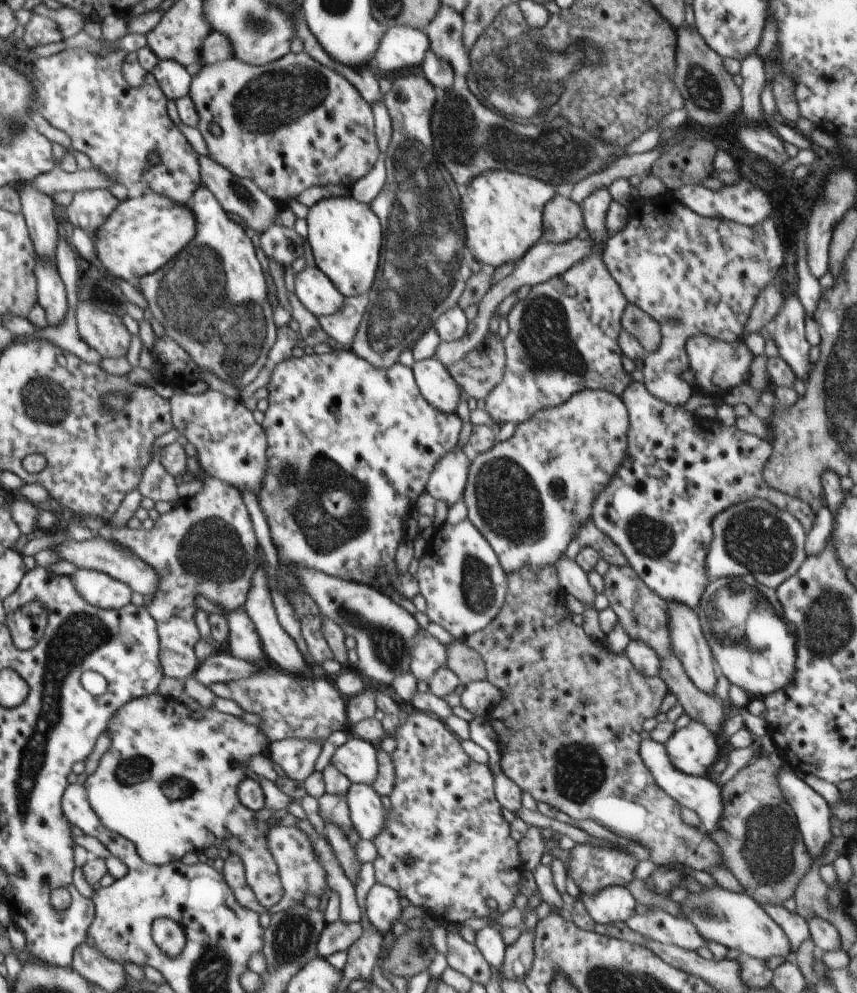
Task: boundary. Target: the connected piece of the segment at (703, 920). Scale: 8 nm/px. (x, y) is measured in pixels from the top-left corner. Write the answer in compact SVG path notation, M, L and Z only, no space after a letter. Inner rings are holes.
M718 886L698 892L690 892L689 898L681 904L683 919L694 923L703 939L719 942L728 949L736 949L748 956L766 960L772 957L793 957L790 940L784 930L746 893L734 893Z

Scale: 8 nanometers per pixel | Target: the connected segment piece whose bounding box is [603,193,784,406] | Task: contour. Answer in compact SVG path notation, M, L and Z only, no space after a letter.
M669 193L666 197L646 200L640 212L632 210L626 226L605 242L603 261L627 301L659 322L660 346L653 353L646 354L643 360L645 387L656 398L682 406L695 393L693 387L682 379L682 373L690 369L686 350L689 338L707 334L729 343L742 340L756 297L780 274L778 270L784 264L784 246L770 217L754 226L703 217Z

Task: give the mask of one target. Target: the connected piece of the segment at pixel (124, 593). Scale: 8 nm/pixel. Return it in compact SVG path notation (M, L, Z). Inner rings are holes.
M76 569L70 576L82 598L103 609L121 609L130 603L132 587L109 574L92 569Z

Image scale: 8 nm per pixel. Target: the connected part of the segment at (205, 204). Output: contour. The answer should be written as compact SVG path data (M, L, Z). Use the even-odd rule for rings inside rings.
M199 187L188 203L197 219L197 236L168 264L134 283L147 300L153 316L165 328L165 334L190 354L199 370L210 372L240 390L248 386L264 368L277 337L277 327L254 244L246 236L244 228L226 216L218 201L208 188Z

